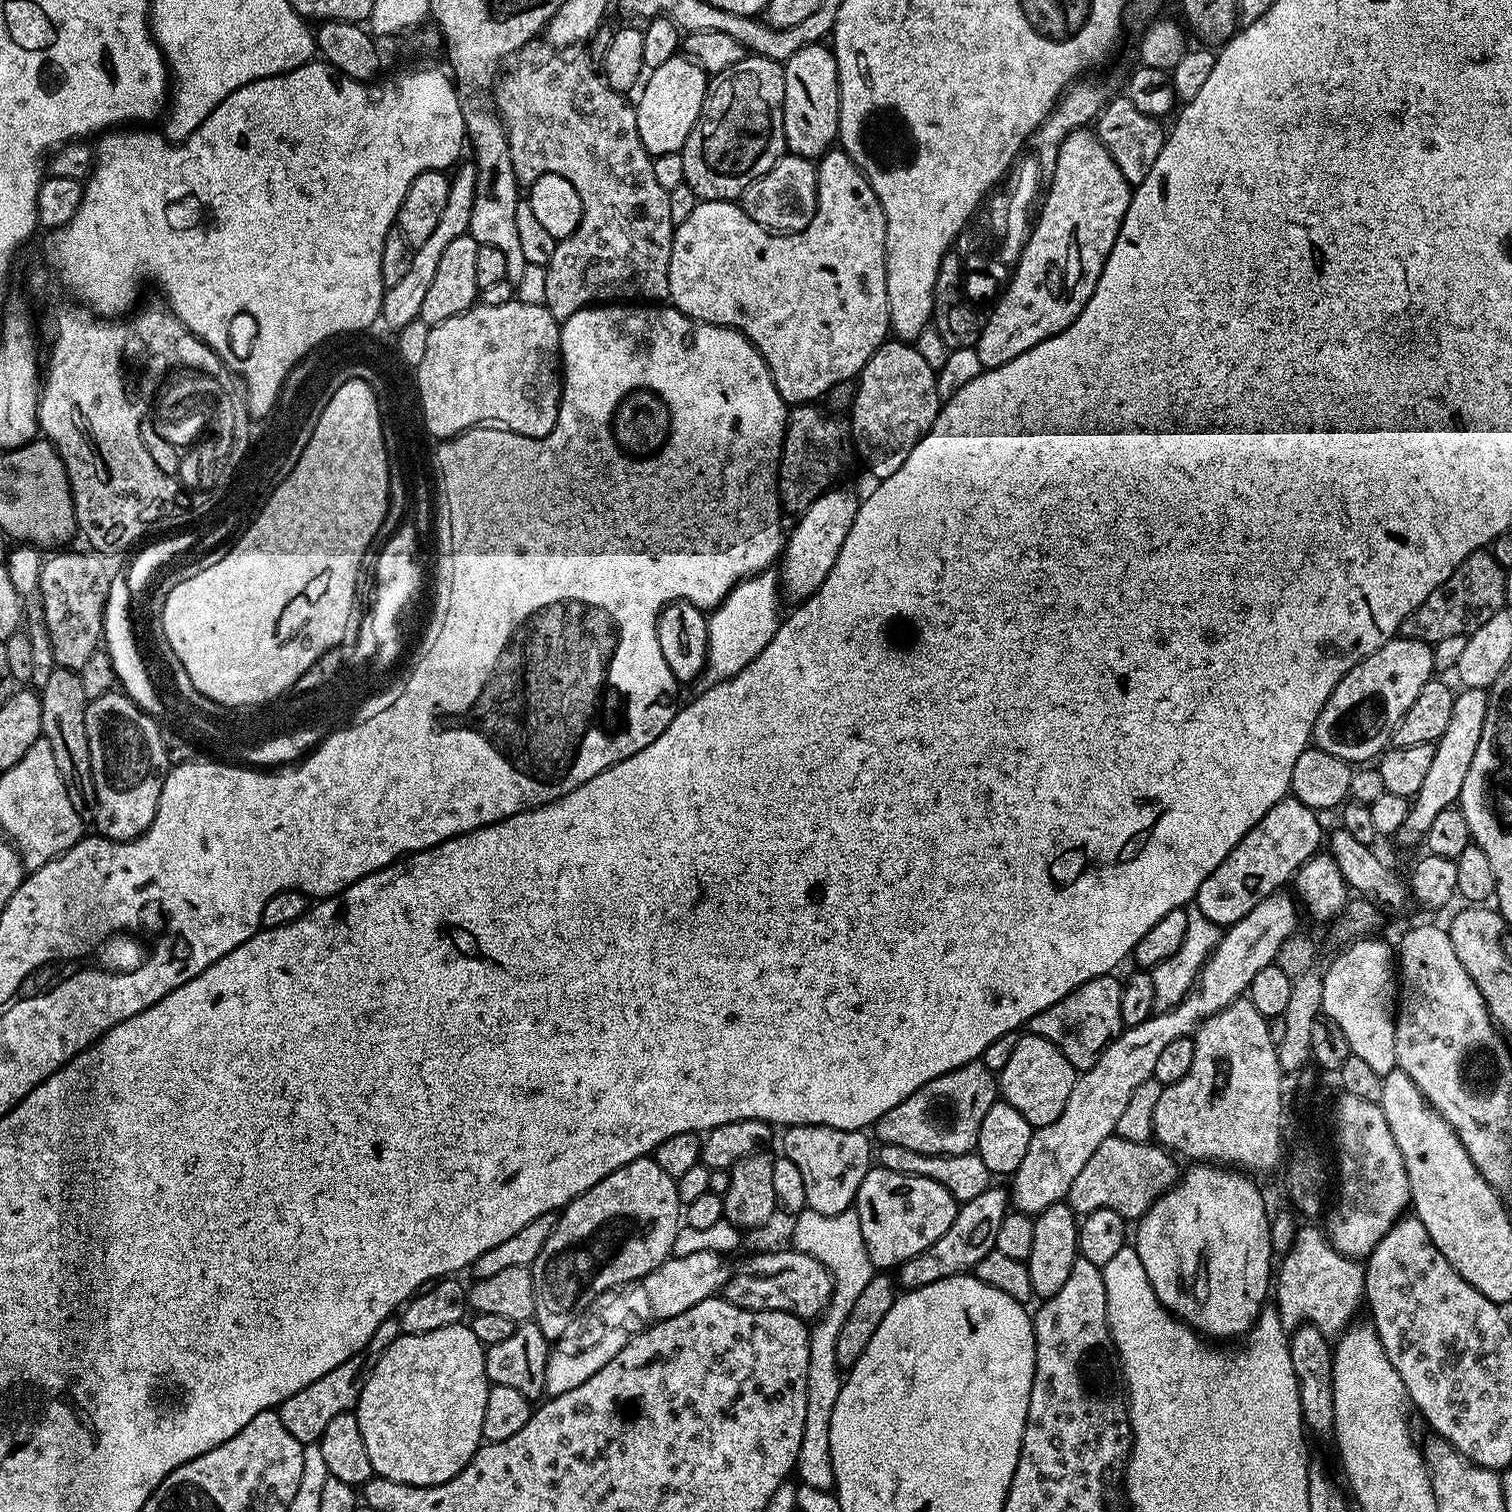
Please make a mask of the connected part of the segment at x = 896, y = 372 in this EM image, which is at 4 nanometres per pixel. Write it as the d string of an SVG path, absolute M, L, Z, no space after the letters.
M889 338L866 362L854 384L850 401L850 436L864 464L877 481L890 478L910 458L910 450L932 429L942 407L938 374L929 368L915 346Z

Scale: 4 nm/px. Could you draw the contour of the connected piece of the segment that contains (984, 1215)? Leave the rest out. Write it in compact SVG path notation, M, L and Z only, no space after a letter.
M990 1186L985 1192L978 1194L978 1198L970 1198L968 1201L961 1203L950 1230L946 1230L946 1234L942 1234L942 1238L938 1238L938 1242L934 1242L929 1248L922 1250L922 1254L918 1254L914 1258L910 1258L905 1264L899 1265L900 1280L898 1276L898 1284L899 1287L901 1284L901 1289L911 1290L922 1286L930 1286L934 1282L942 1282L942 1278L971 1273L976 1264L982 1262L982 1258L986 1258L986 1254L993 1252L998 1238L998 1226L1002 1226L1002 1218L1010 1210L1009 1189L1007 1187L996 1187Z

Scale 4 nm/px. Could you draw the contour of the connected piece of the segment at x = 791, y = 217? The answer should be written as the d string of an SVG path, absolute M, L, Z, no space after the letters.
M781 158L776 161L770 172L762 174L740 196L738 201L744 213L754 222L758 222L762 227L767 228L769 232L777 234L787 234L790 232L802 232L809 227L816 218L816 164L812 162L792 162L796 164L787 164L787 159Z

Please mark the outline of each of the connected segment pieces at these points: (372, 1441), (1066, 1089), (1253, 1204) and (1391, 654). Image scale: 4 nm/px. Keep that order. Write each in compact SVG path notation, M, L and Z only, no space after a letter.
M461 1322L442 1326L442 1330L430 1330L430 1334L401 1334L384 1351L354 1409L375 1475L429 1488L454 1478L465 1468L482 1443L482 1417L486 1415L486 1394L490 1387L484 1350L485 1345L471 1327Z
M1024 1034L1013 1048L1011 1045L1010 1051L1004 1057L1004 1069L998 1074L998 1092L1003 1103L1014 1106L1014 1110L1018 1110L1018 1114L1022 1114L1022 1118L1026 1118L1026 1122L1032 1125L1033 1129L1038 1129L1050 1126L1050 1122L1054 1122L1054 1118L1062 1114L1062 1109L1070 1098L1070 1090L1074 1090L1077 1075L1078 1069L1069 1062L1066 1054L1062 1054L1062 1050L1054 1042L1041 1036Z
M1196 1162L1191 1165L1188 1173L1181 1175L1175 1186L1168 1192L1164 1192L1146 1210L1146 1214L1140 1217L1134 1228L1134 1247L1138 1258L1142 1262L1142 1270L1146 1270L1146 1278L1154 1290L1160 1305L1172 1313L1177 1320L1183 1320L1190 1328L1196 1329L1205 1338L1215 1338L1224 1342L1227 1336L1240 1336L1252 1331L1252 1326L1260 1316L1262 1309L1270 1300L1270 1277L1274 1272L1274 1260L1272 1264L1272 1224L1268 1221L1268 1208L1264 1205L1264 1196L1260 1188L1255 1184L1253 1177L1243 1170L1237 1170L1231 1166L1221 1166L1215 1162Z
M1407 638L1386 641L1374 654L1355 664L1342 682L1334 686L1312 731L1315 747L1349 762L1375 761L1391 741L1402 714L1410 710L1410 702L1418 698L1418 690L1433 676L1431 644Z

